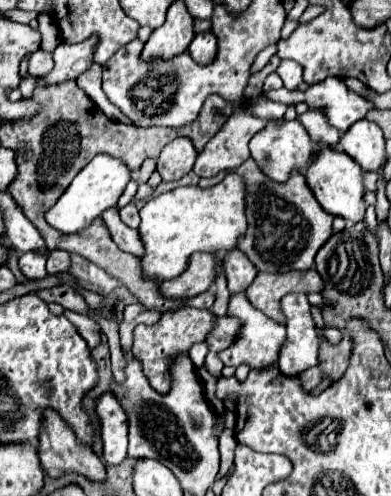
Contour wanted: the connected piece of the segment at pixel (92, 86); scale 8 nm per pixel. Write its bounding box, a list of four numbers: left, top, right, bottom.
[76,63,126,123]

